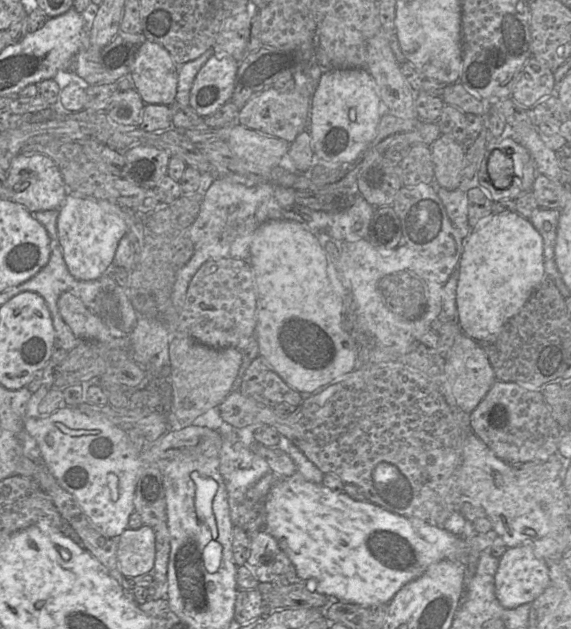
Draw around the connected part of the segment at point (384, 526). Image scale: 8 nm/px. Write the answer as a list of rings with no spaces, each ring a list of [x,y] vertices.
[[[299,474],[278,478],[265,499],[264,530],[276,539],[293,563],[300,580],[333,600],[366,608],[388,604],[405,584],[420,577],[431,564],[445,559],[462,559],[466,550],[485,552],[493,543],[493,534],[461,538],[442,526],[395,514],[368,501],[353,500],[345,492],[335,492],[322,483],[307,481]]]

